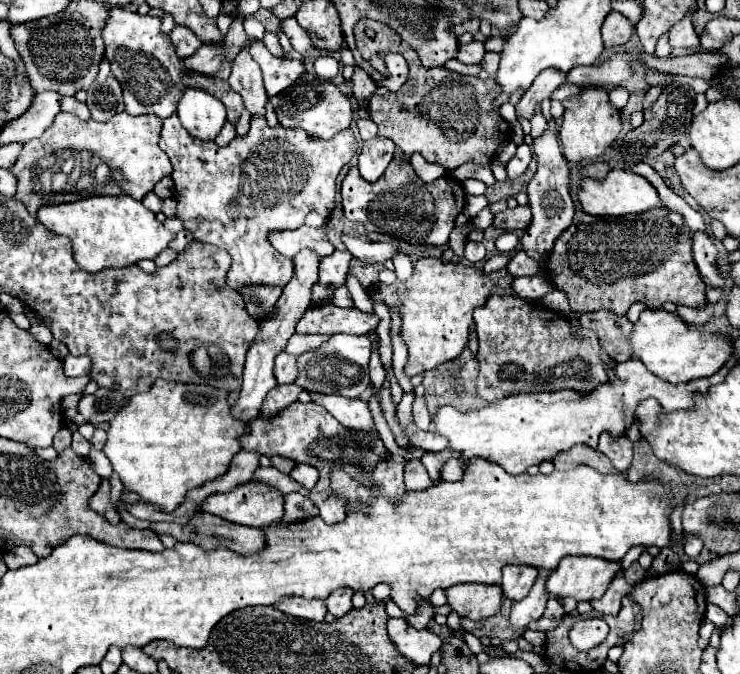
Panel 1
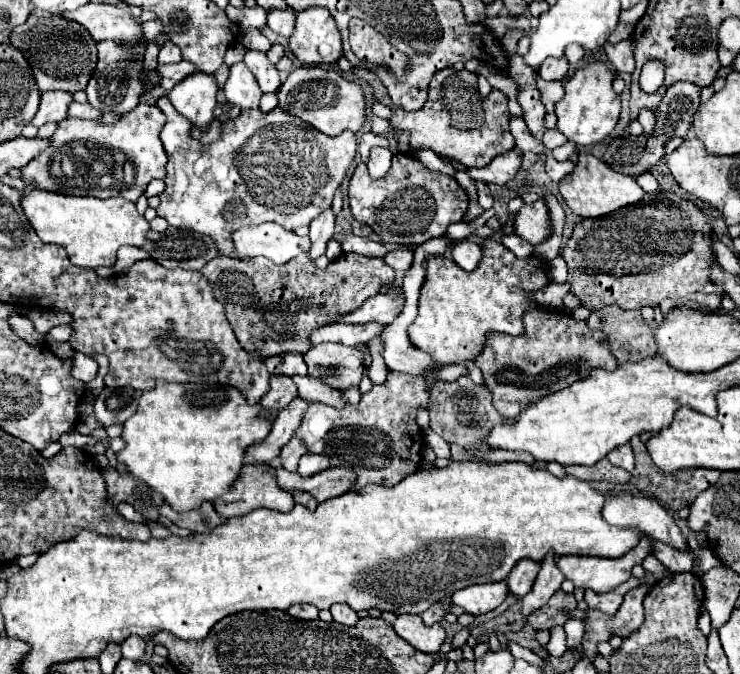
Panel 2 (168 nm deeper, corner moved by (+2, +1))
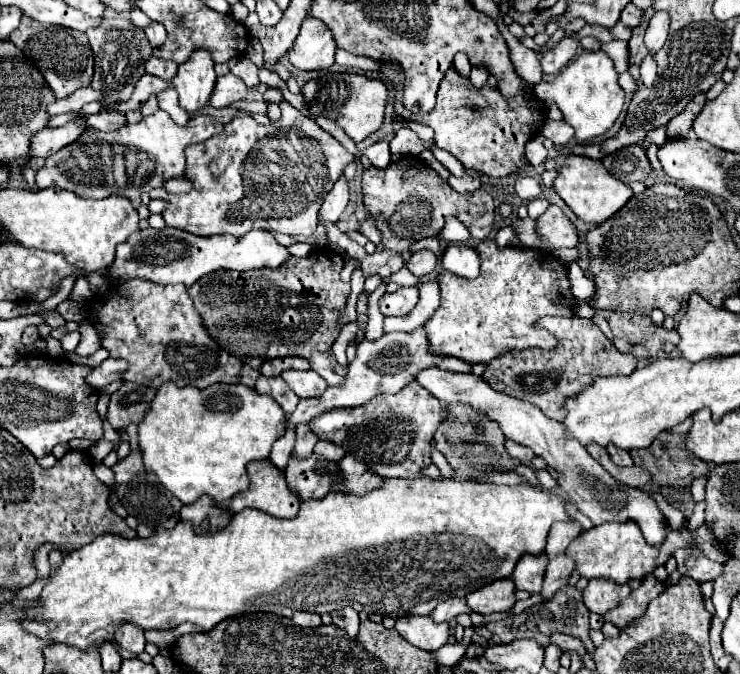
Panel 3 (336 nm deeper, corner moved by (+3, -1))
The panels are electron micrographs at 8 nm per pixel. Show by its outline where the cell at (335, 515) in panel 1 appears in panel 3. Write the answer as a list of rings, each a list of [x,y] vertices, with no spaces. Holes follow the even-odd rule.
[[[413,381],[397,395],[377,395],[361,407],[331,409],[327,413],[321,413],[317,419],[309,423],[309,427],[319,439],[333,441],[337,445],[343,445],[345,449],[349,449],[349,443],[351,443],[351,451],[353,451],[353,431],[355,431],[355,457],[363,459],[371,467],[371,471],[375,471],[381,477],[415,479],[419,471],[431,463],[431,441],[441,421],[445,421],[445,417],[447,417],[447,409],[427,389],[423,389],[417,381]]]

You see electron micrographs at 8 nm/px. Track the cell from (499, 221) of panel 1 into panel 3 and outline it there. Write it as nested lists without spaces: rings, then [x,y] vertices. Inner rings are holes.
[[[551,205],[539,219],[537,219],[537,233],[545,241],[545,245],[559,249],[559,247],[577,247],[579,235],[575,225],[569,217],[555,205]]]

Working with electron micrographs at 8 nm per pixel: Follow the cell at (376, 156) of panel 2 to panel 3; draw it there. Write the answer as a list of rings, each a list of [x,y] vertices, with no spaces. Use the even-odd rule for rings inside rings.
[[[377,141],[375,145],[371,145],[371,147],[363,149],[363,151],[361,151],[361,155],[365,155],[365,157],[373,163],[373,167],[383,169],[383,167],[387,167],[387,165],[391,163],[389,141]]]

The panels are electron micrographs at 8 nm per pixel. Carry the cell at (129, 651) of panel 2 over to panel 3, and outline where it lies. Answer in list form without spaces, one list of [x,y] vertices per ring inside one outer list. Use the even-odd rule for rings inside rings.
[[[133,623],[119,625],[117,633],[115,633],[115,641],[117,641],[117,645],[121,645],[123,649],[127,649],[129,653],[135,653],[135,655],[141,653],[143,647],[145,647],[143,631],[137,629]]]

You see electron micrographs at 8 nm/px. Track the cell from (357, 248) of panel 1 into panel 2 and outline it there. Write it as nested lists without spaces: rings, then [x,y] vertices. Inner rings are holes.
[[[402,247],[402,249],[394,249],[394,251],[388,251],[384,255],[384,261],[394,269],[394,271],[406,271],[410,265],[412,265],[412,249],[408,247]]]

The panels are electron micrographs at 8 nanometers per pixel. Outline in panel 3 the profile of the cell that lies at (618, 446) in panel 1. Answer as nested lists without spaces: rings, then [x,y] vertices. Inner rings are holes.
[[[609,445],[609,447],[607,447],[607,453],[609,453],[611,461],[613,461],[615,465],[619,465],[619,467],[629,467],[629,465],[633,465],[629,451],[623,451],[623,449],[615,447],[615,445]]]

